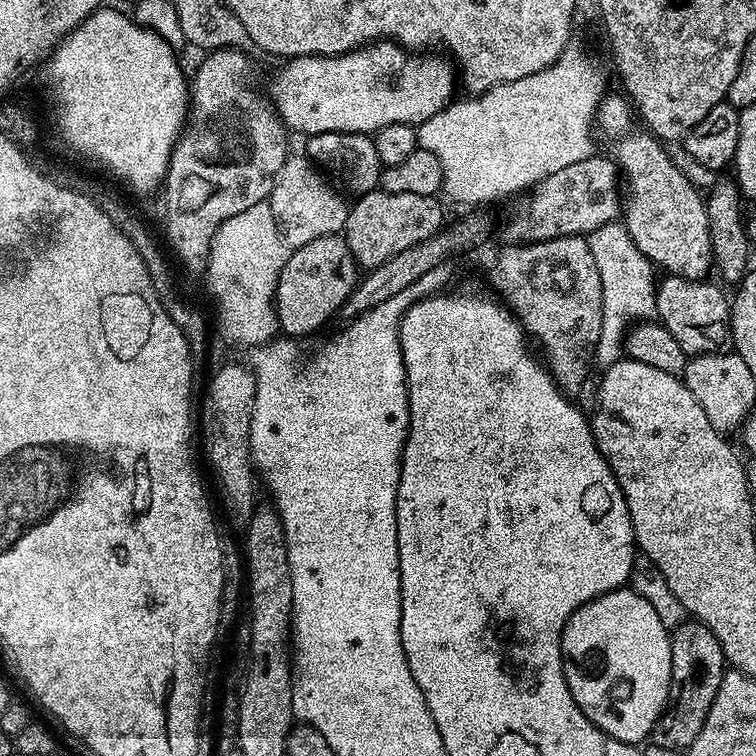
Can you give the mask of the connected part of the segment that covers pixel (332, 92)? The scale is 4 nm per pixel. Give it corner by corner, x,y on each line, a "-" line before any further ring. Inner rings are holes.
381,40
340,56
294,56
281,63
284,65
272,84
270,99
285,128
293,133
305,132
308,138
327,132
374,134
394,122
417,126
451,104
456,84
458,88
458,72
453,61
436,55
440,54
409,54
391,40

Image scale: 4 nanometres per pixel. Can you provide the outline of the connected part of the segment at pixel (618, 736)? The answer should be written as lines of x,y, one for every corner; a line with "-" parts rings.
631,587
616,588
586,602
566,622
560,639
564,659
564,677
570,686
574,702
610,738
637,746
643,745
652,735
658,718
668,705
670,670
672,669
672,637
662,618

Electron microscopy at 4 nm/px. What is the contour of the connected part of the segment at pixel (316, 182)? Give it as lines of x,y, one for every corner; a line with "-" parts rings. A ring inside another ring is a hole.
300,152
289,153
268,199
275,222
289,247
308,245
315,238
343,231
349,207
331,186
334,187
308,156

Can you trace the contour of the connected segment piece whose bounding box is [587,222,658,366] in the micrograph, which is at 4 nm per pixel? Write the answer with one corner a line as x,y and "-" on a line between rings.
613,222
594,230
587,237
594,262
598,262
598,274
602,278
602,330
596,347
595,363
607,366
621,359
626,344
626,333
637,322
648,322
656,316
657,273
654,265
634,246
623,223

